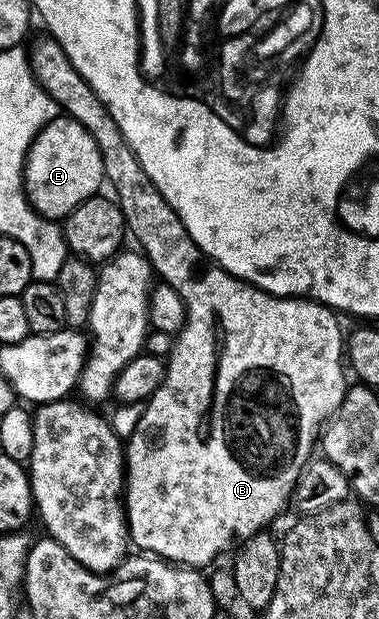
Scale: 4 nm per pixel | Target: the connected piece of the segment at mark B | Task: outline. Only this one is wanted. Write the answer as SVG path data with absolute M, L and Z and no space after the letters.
M42 35L33 46L28 46L27 52L29 65L33 68L35 79L45 88L47 95L51 95L51 99L55 99L58 107L73 120L78 121L91 135L91 139L95 139L95 143L99 147L105 177L108 184L109 181L113 184L112 196L117 204L124 208L128 220L132 222L132 232L134 229L138 233L137 241L142 245L140 248L143 250L144 256L148 257L150 265L153 266L154 274L160 280L166 281L171 287L175 287L175 291L179 291L185 304L185 325L180 333L176 334L175 340L172 342L172 349L167 354L165 377L154 393L144 402L143 415L125 445L125 520L129 523L129 540L136 548L137 545L141 548L138 550L160 557L170 563L176 563L181 567L205 567L201 565L211 564L220 553L227 552L229 548L232 550L234 547L249 541L256 533L268 530L270 528L268 525L294 500L297 482L314 456L312 453L313 449L315 453L319 434L325 422L337 412L345 397L347 365L343 360L343 333L341 337L341 325L337 322L338 314L329 306L320 305L318 301L311 301L307 297L280 297L274 293L263 291L259 286L239 280L235 275L231 275L226 269L221 268L220 265L210 261L209 256L191 239L187 227L183 227L179 215L175 215L175 211L167 203L167 199L163 199L163 195L159 195L159 191L155 187L155 183L151 183L147 171L143 171L135 151L131 151L127 139L123 139L115 119L111 119L111 115L103 103L103 99L99 99L99 95L95 95L95 91L91 91L91 87L85 82L83 75L79 75L79 71L75 71L71 59L67 59L63 47L59 47L56 39Z

